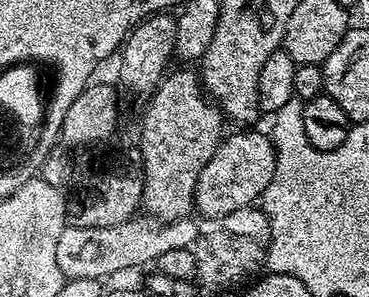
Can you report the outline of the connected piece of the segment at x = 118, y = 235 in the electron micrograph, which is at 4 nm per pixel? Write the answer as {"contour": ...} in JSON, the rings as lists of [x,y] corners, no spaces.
{"contour":[[[144,213],[113,228],[66,225],[55,244],[55,261],[59,261],[59,269],[66,279],[87,277],[105,281],[108,275],[117,275],[128,267],[141,267],[144,263],[156,264],[157,259],[171,249],[192,248],[198,228],[198,220],[193,217],[165,221]]]}

